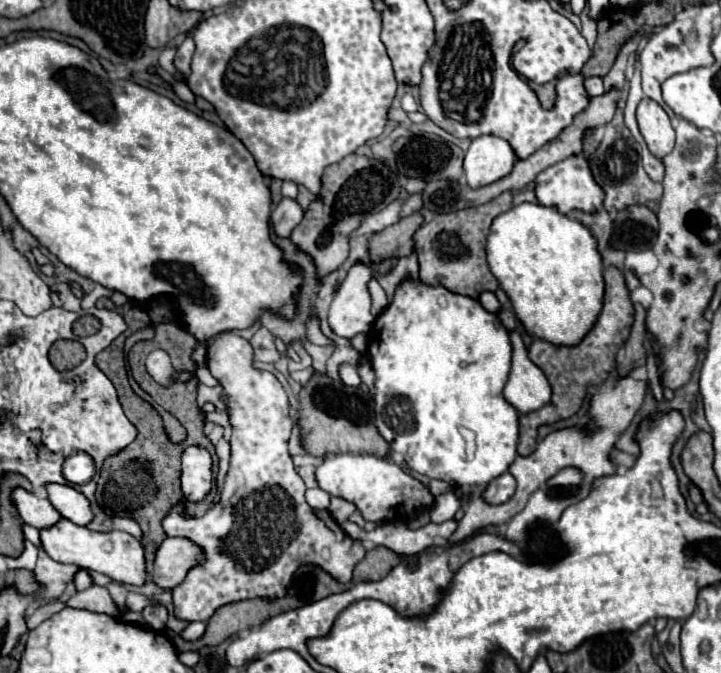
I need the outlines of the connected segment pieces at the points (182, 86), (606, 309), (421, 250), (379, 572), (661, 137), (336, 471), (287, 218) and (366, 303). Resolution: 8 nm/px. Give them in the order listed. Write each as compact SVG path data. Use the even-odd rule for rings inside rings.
M175 82L172 84L172 88L179 98L187 103L194 103L196 96L190 90L186 83Z
M606 267L604 283L606 283L604 307L602 307L594 327L588 331L588 335L578 345L572 345L572 347L558 345L556 347L544 339L534 339L532 345L528 347L530 359L548 375L548 381L552 385L552 399L540 411L520 417L520 441L518 441L520 455L530 455L536 449L536 431L540 425L552 425L560 419L572 417L584 403L584 389L588 389L588 385L602 381L602 375L610 375L610 371L616 367L616 353L630 335L630 327L634 321L634 307L632 307L630 293L626 289L620 269ZM588 365L592 365L590 371L588 371Z
M502 193L490 203L454 211L454 213L436 215L430 223L420 225L412 235L414 253L418 255L418 265L420 265L418 271L420 283L442 285L452 293L466 295L472 299L478 299L484 291L496 291L498 281L490 273L486 263L486 235L492 219L510 207L512 207L512 195ZM484 225L486 225L486 233L484 233Z
M374 547L372 551L366 553L366 557L354 567L354 579L346 587L354 585L354 581L368 579L368 581L378 581L382 579L394 565L398 565L402 557L386 547Z
M644 97L636 109L636 121L654 157L662 159L674 149L674 129L666 111L656 101Z
M350 453L326 455L324 461L316 467L316 481L318 487L324 489L326 493L354 503L362 513L362 517L372 523L380 523L386 519L400 521L406 515L412 515L414 509L432 507L434 503L434 497L424 483L412 479L398 465L374 455L350 455Z
M282 199L270 213L270 223L278 237L288 237L292 229L302 221L302 209L292 199Z
M364 263L354 265L348 271L348 277L336 291L328 311L328 323L334 335L352 339L358 333L372 329L374 315L370 313L370 293L366 287L370 277L372 269Z

